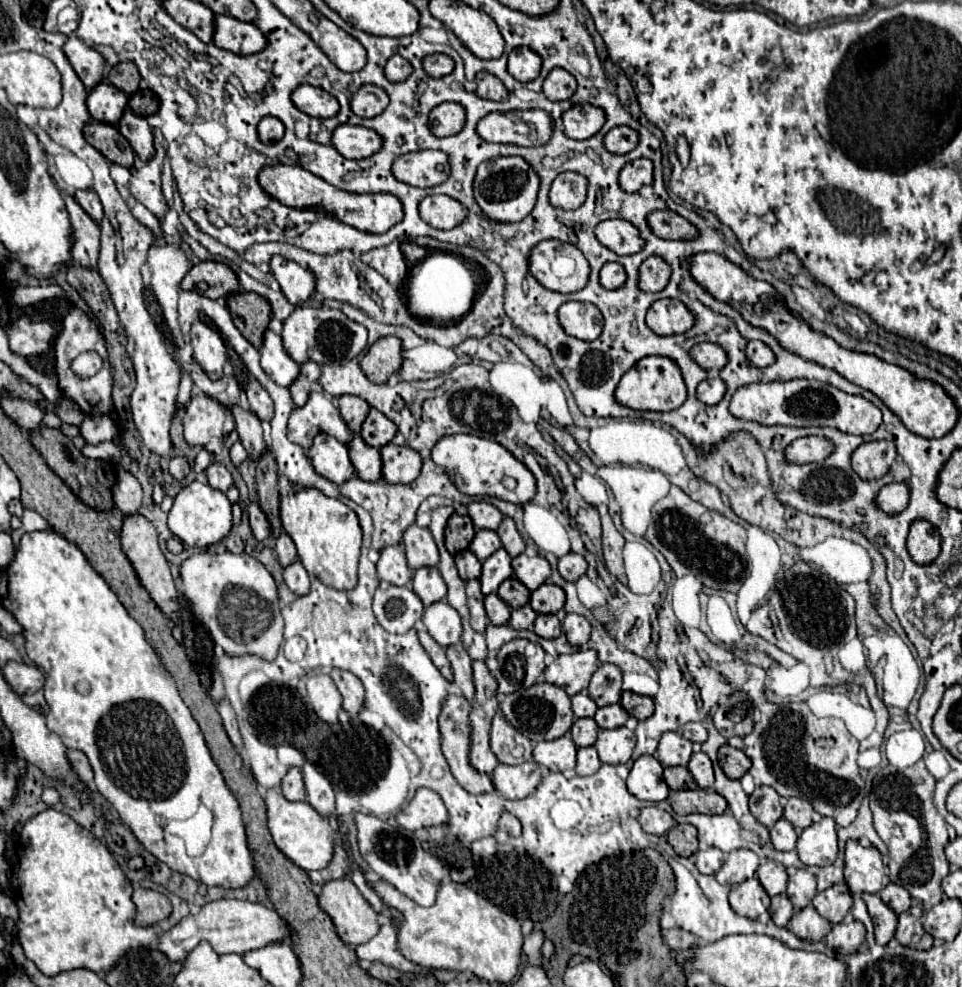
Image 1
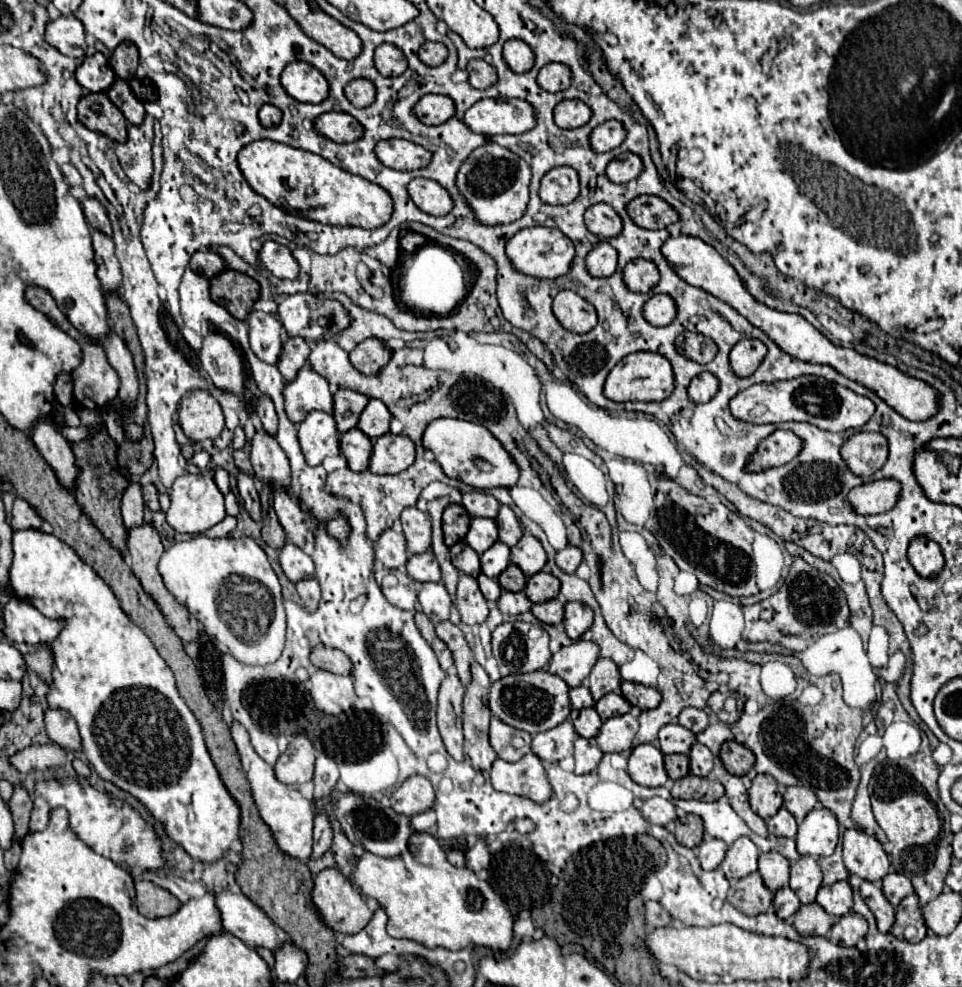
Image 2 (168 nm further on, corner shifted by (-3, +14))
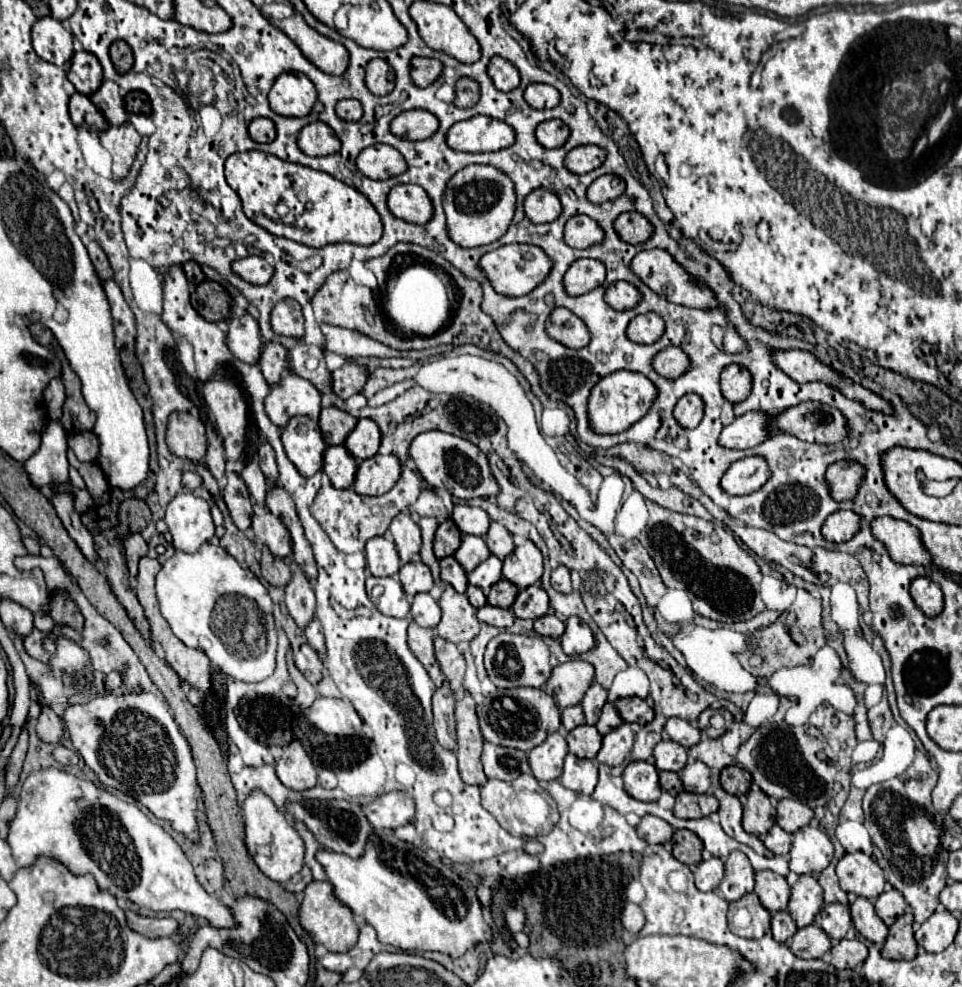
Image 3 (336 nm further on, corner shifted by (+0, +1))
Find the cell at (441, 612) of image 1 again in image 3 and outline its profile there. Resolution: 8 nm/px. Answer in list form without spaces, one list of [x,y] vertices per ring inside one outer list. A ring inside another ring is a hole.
[[[416,594],[412,600],[412,616],[422,628],[436,628],[440,622],[440,606],[430,594]]]

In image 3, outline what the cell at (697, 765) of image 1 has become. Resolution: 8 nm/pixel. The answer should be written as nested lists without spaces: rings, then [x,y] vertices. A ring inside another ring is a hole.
[[[688,760],[680,778],[684,782],[684,790],[688,792],[708,792],[710,788],[710,768],[700,760]]]

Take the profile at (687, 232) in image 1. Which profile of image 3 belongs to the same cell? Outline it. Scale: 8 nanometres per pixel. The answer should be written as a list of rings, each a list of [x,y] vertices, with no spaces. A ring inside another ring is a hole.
[[[624,212],[624,214],[620,214],[616,218],[616,222],[614,222],[614,230],[628,244],[646,242],[654,234],[652,222],[640,212]]]

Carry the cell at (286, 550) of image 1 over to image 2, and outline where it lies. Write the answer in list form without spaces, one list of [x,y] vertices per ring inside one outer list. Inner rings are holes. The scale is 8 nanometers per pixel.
[[[287,541],[285,547],[281,549],[279,563],[281,563],[281,569],[285,571],[285,575],[291,583],[315,577],[313,559],[307,553],[303,553],[297,545],[293,545],[291,541]]]

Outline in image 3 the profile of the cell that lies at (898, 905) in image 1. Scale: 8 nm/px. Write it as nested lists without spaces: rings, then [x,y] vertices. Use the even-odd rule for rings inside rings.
[[[892,888],[892,890],[888,890],[888,892],[882,892],[882,894],[878,896],[876,904],[874,904],[876,914],[878,914],[878,916],[884,920],[884,924],[888,924],[888,926],[892,926],[894,920],[904,914],[906,906],[908,906],[908,904],[906,904],[902,892],[898,892],[896,888]]]

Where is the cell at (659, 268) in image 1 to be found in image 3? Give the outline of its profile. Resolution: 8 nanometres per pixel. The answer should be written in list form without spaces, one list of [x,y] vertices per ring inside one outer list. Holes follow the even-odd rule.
[[[616,282],[610,284],[606,290],[606,302],[614,308],[614,310],[632,310],[634,306],[638,306],[642,300],[642,292],[630,284],[630,282]]]

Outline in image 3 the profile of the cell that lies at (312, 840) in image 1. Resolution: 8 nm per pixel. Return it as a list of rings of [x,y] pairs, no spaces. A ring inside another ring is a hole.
[[[254,788],[250,796],[242,804],[244,820],[246,820],[246,846],[258,864],[258,868],[272,880],[284,884],[294,874],[298,874],[304,866],[304,840],[292,822],[276,808],[270,796],[266,796],[260,788]]]

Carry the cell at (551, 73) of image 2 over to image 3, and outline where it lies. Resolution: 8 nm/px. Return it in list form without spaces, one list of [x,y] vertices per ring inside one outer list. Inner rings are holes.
[[[530,84],[524,98],[532,108],[554,108],[560,102],[560,92],[550,84]]]

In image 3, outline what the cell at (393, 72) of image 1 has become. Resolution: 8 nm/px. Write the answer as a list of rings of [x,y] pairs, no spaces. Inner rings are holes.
[[[374,58],[366,66],[366,86],[376,96],[386,96],[394,90],[394,70],[382,58]]]

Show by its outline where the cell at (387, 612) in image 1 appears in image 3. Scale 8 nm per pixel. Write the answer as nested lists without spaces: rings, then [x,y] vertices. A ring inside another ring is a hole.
[[[368,576],[366,578],[366,588],[368,592],[372,590],[374,584],[382,584],[384,586],[384,594],[380,598],[372,598],[374,606],[386,614],[386,616],[394,616],[394,618],[406,618],[410,612],[410,602],[402,590],[402,584],[396,578],[374,578]]]

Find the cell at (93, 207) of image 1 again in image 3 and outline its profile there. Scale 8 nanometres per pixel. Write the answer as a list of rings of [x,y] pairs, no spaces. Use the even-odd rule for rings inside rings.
[[[90,240],[90,244],[88,244],[86,248],[88,248],[90,260],[92,260],[94,268],[96,268],[98,278],[100,278],[100,280],[102,280],[102,278],[112,278],[114,272],[112,272],[112,268],[110,268],[110,262],[108,262],[108,258],[106,258],[102,246],[100,246],[96,240]]]

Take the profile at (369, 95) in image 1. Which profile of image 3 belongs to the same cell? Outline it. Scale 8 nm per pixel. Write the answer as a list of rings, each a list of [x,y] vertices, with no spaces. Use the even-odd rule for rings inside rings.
[[[354,98],[350,100],[340,100],[336,104],[336,114],[342,118],[342,120],[360,120],[364,110],[362,110],[362,104]]]

